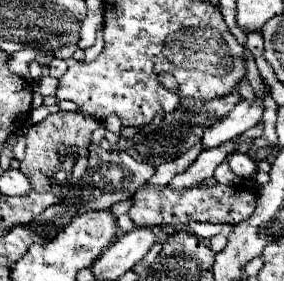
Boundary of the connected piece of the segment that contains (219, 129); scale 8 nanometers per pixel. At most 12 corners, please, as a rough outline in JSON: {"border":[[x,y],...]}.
{"border":[[260,98],[240,100],[202,136],[204,150],[234,140],[262,118]]}

